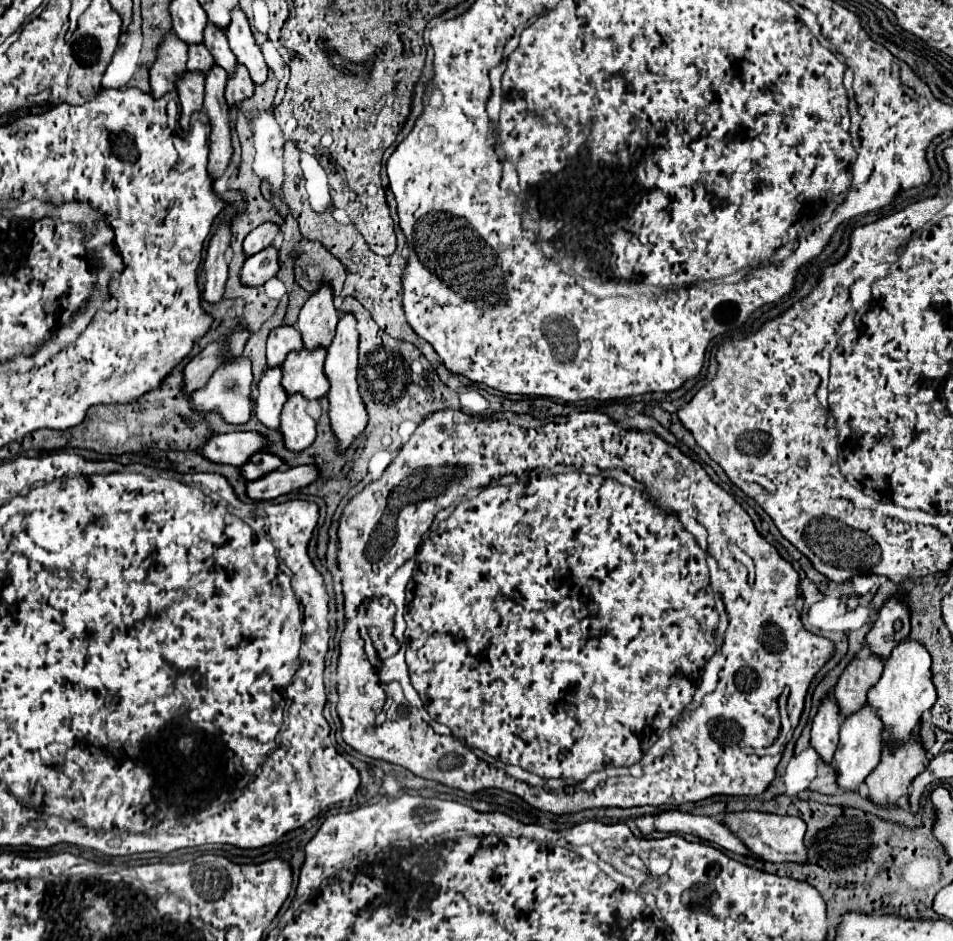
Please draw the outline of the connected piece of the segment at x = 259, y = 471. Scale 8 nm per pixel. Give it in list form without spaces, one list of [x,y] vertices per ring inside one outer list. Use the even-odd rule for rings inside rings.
[[[257,452],[249,458],[247,464],[243,464],[239,470],[241,470],[241,476],[245,480],[257,480],[261,476],[265,476],[267,472],[273,472],[277,468],[281,468],[281,460],[275,456],[275,454],[265,454],[265,452]]]

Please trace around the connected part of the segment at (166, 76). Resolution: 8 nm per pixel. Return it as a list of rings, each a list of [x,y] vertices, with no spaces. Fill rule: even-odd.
[[[167,34],[165,42],[159,46],[159,58],[151,66],[151,96],[161,98],[163,94],[175,90],[175,82],[187,72],[187,44]]]

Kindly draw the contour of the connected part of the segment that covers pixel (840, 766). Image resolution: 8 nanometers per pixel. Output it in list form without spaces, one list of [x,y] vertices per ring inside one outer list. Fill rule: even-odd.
[[[869,704],[843,720],[841,740],[835,752],[835,770],[837,770],[837,786],[843,788],[845,792],[857,792],[859,786],[865,782],[867,774],[871,774],[871,770],[875,770],[875,766],[879,764],[881,750],[883,750],[881,728],[883,724]]]

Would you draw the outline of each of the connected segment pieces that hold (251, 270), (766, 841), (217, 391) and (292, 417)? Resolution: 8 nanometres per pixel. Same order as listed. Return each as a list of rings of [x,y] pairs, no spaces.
[[[267,246],[259,254],[253,254],[245,260],[239,278],[245,286],[261,286],[269,278],[273,278],[279,270],[279,250],[273,246]]]
[[[739,812],[739,814],[725,814],[725,824],[733,830],[749,850],[759,854],[763,860],[769,862],[807,862],[807,848],[803,844],[803,826],[805,822],[795,816],[777,816],[777,814],[763,814],[763,812]]]
[[[247,356],[229,358],[209,378],[209,382],[189,396],[195,412],[217,412],[227,424],[245,424],[253,416],[253,372]]]
[[[301,394],[287,398],[281,412],[281,434],[285,448],[291,452],[307,450],[315,440],[315,420],[307,414],[307,400]]]

